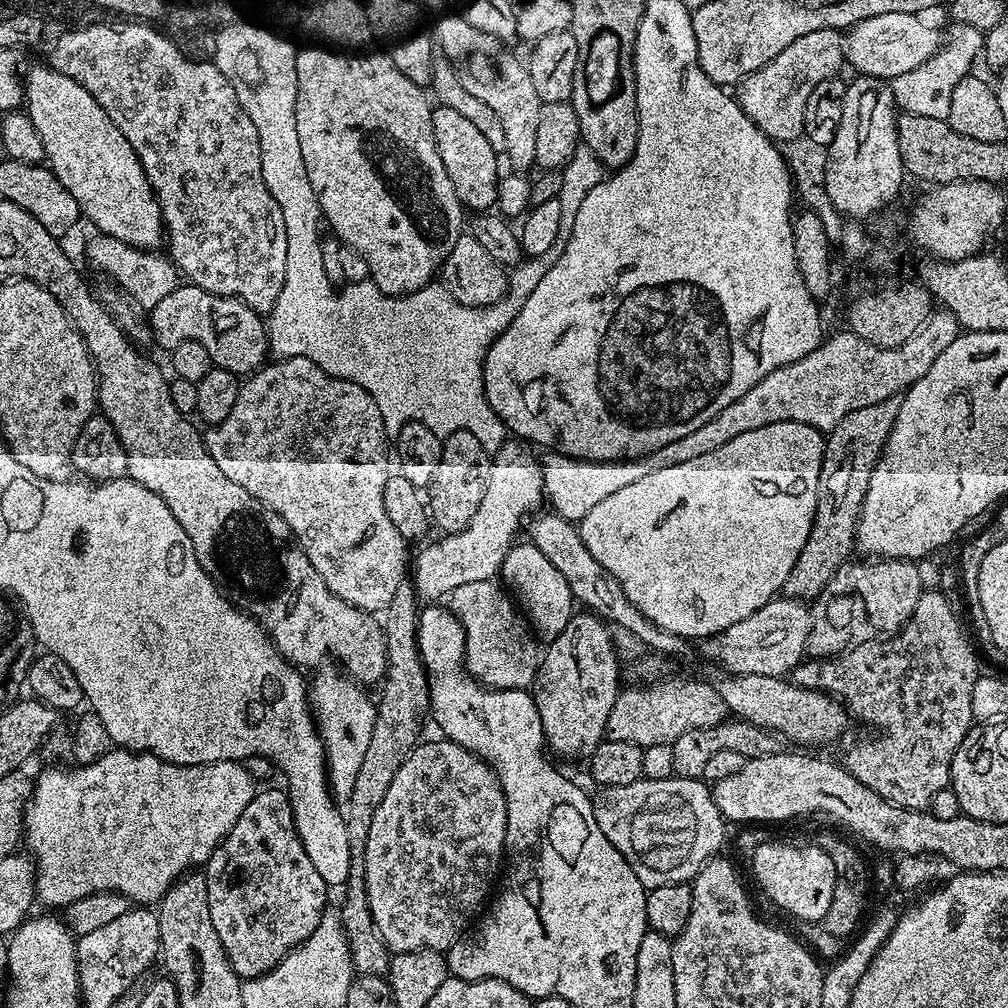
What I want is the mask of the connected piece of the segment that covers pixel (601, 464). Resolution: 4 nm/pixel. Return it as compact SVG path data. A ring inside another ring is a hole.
M548 452L541 457L545 499L560 516L579 522L593 506L608 498L615 491L646 478L653 463L653 455L642 455L630 460L580 460L560 453Z

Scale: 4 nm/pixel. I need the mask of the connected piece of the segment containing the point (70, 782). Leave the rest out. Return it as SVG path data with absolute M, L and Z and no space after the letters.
M119 746L102 754L102 758L98 758L92 764L81 764L72 769L73 772L67 772L70 770L64 766L45 767L45 772L40 777L35 777L28 809L24 811L22 840L26 848L28 844L27 851L36 866L36 894L41 905L44 903L63 906L95 892L117 892L136 906L159 905L161 898L172 889L181 876L207 865L214 850L230 834L234 822L238 822L238 814L242 814L242 810L250 806L258 791L257 781L252 780L250 774L246 774L243 763L234 760L219 760L213 764L171 764L150 752L130 752L127 748Z

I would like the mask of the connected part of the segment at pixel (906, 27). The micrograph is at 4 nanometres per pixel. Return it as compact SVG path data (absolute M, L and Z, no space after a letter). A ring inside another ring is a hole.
M895 12L878 14L853 24L846 36L846 60L850 68L852 64L853 73L891 82L925 64L935 52L940 51L942 35L924 19L923 15L914 12Z

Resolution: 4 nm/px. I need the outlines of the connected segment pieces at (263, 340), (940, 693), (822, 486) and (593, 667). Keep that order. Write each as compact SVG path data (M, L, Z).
M187 282L181 283L170 294L166 294L162 302L151 308L150 316L152 332L164 350L171 350L178 346L178 342L187 340L202 342L215 367L237 374L257 371L270 352L266 320L261 313L255 312L238 298L210 294Z
M925 590L918 598L918 606L914 606L914 614L905 622L904 627L899 632L889 635L887 638L877 638L875 640L867 640L861 644L854 644L848 651L842 652L838 656L805 659L796 668L792 669L790 673L792 683L799 684L802 688L815 688L818 692L827 692L828 695L835 696L855 719L857 716L862 723L869 724L877 732L877 736L868 736L865 740L858 741L842 757L842 763L850 774L854 774L854 778L858 778L858 782L870 786L870 790L874 790L874 794L878 794L882 799L888 800L891 804L896 804L900 808L927 809L932 803L934 794L938 794L943 788L949 787L952 779L952 759L954 754L958 750L958 746L962 746L962 738L966 738L966 734L974 726L974 717L972 715L974 682L982 674L982 668L980 668L979 662L976 661L976 652L972 649L972 644L968 641L968 636L964 633L964 628L960 625L960 620L956 617L956 612L952 609L951 602L942 593L943 591L940 590Z
M891 396L882 402L874 402L874 406L862 406L862 410L846 414L846 418L827 433L810 538L806 538L806 546L802 554L798 554L798 562L794 562L790 578L786 578L782 589L785 597L805 602L815 600L836 571L849 563L851 556L848 555L854 552L856 523L862 514L870 474L874 474L874 466L882 454L886 438L890 438L900 402L900 396Z
M587 610L572 615L570 622L566 622L566 630L562 630L562 634L558 634L558 638L551 640L543 649L540 669L530 689L538 706L538 718L542 718L545 745L551 751L553 748L568 760L583 761L606 739L606 722L610 718L610 710L614 710L616 695L622 690L620 669L622 663L616 657L609 625Z

